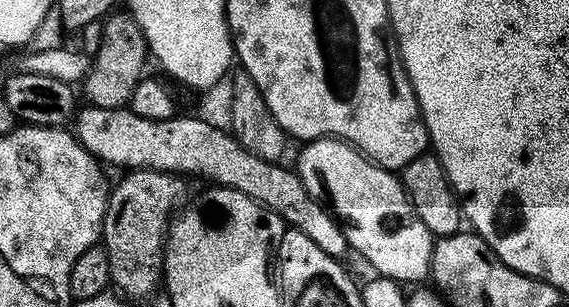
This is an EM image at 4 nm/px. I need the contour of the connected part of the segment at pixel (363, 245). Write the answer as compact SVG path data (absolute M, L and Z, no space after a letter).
M321 138L305 143L304 148L300 152L300 168L298 167L298 175L300 181L306 186L306 190L311 194L314 199L321 202L326 202L327 207L330 209L333 216L340 221L346 238L348 239L348 247L353 253L361 252L362 255L368 259L368 264L373 268L373 273L379 274L381 277L397 282L405 282L404 280L418 280L414 282L420 282L420 280L429 275L432 270L432 245L434 243L434 237L430 230L426 230L426 226L422 222L422 218L418 218L418 214L414 210L414 206L409 202L408 196L404 192L404 186L400 182L399 175L393 174L389 169L380 167L379 164L373 164L363 152L357 152L351 144L337 140L335 138Z

